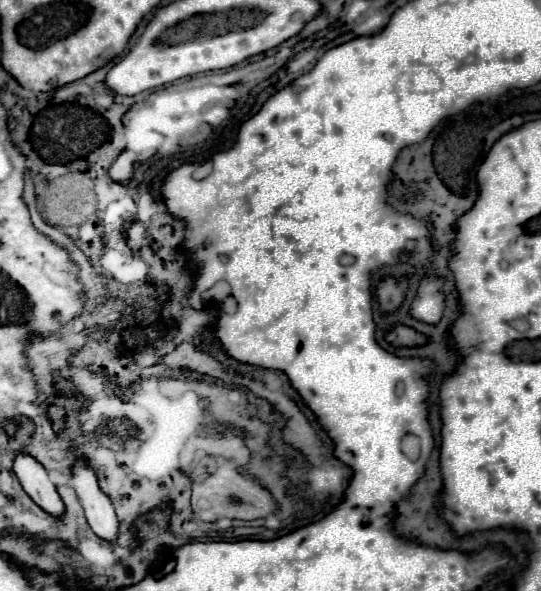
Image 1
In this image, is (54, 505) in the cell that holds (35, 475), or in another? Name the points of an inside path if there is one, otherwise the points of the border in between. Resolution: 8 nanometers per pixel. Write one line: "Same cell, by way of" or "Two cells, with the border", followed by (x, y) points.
Same cell, by way of (43, 489)

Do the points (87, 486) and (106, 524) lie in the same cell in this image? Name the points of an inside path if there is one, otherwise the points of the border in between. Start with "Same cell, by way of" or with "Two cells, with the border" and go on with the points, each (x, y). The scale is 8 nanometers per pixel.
Same cell, by way of (99, 505)

